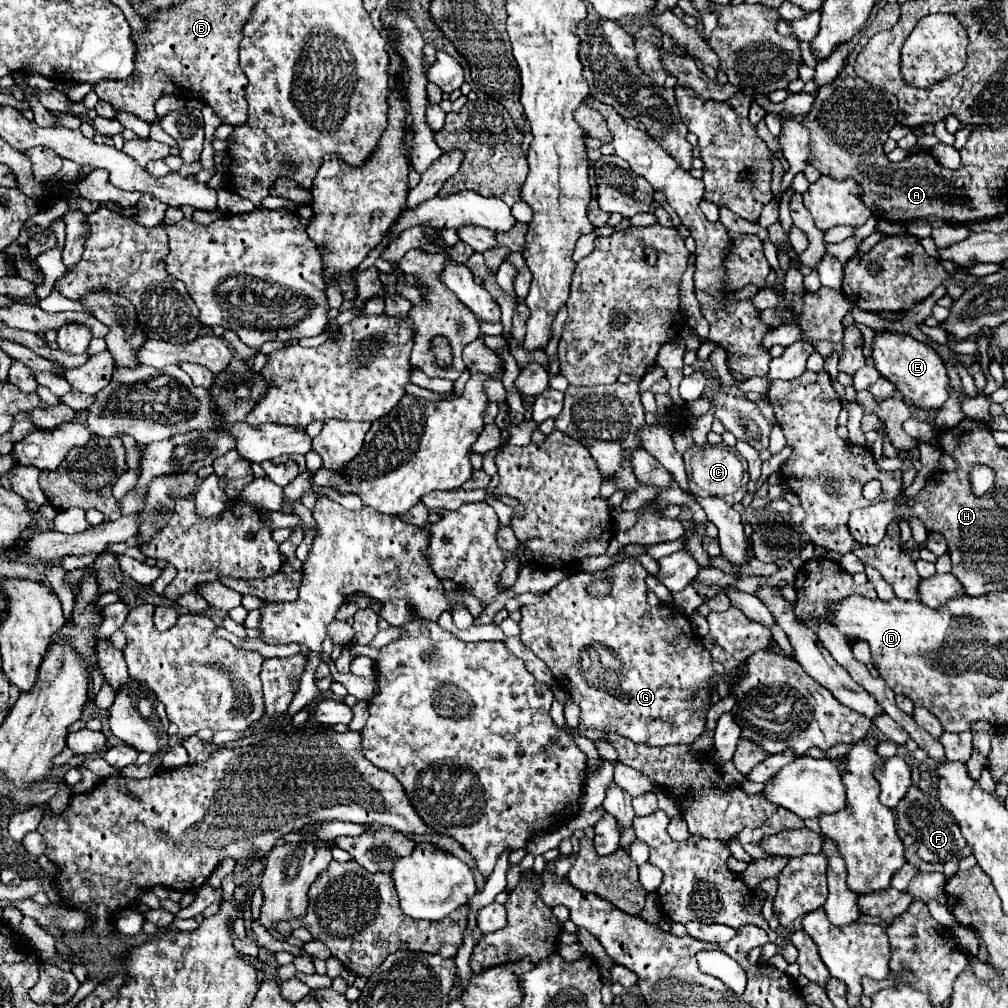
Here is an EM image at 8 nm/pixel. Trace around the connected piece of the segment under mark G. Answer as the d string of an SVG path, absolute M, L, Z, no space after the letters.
M636 558L608 570L612 578L612 590L606 598L590 596L586 586L598 574L578 572L560 584L556 584L542 602L524 606L520 628L522 642L542 658L552 670L562 688L570 690L572 700L580 706L578 730L604 730L630 738L638 744L668 746L668 744L692 744L704 732L704 716L710 708L708 678L714 674L710 652L704 648L702 638L692 630L690 620L674 606L650 606L646 600L646 568Z

